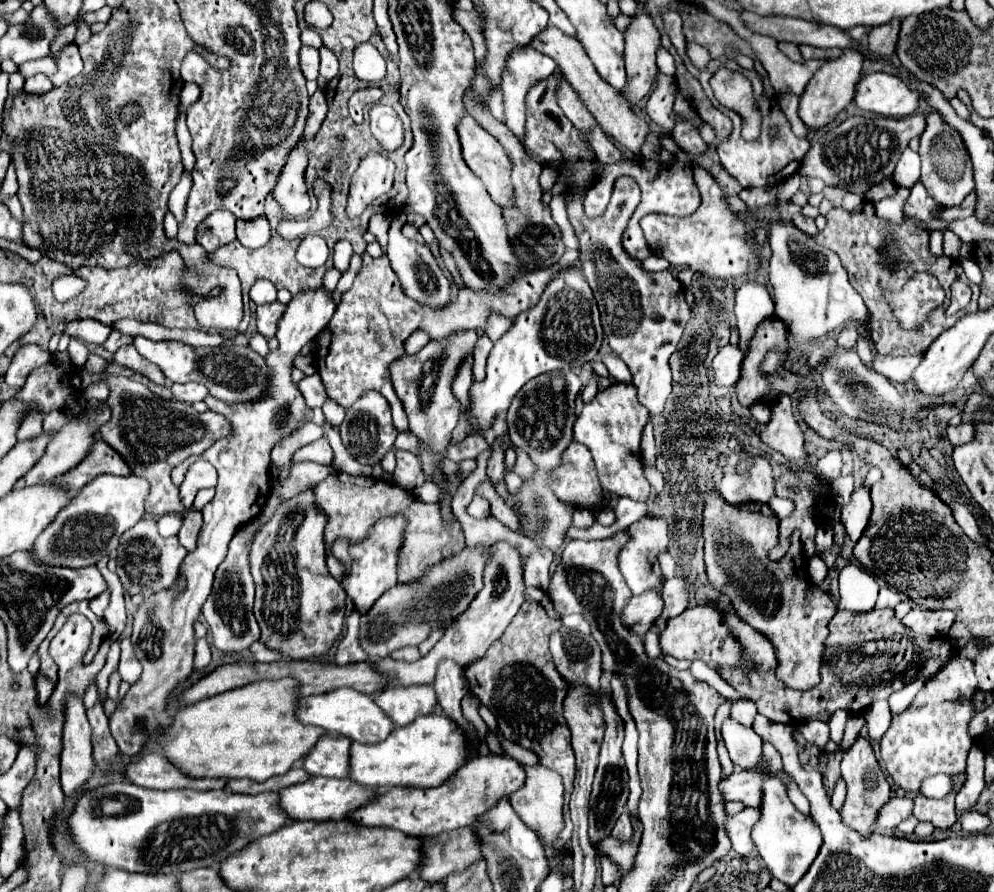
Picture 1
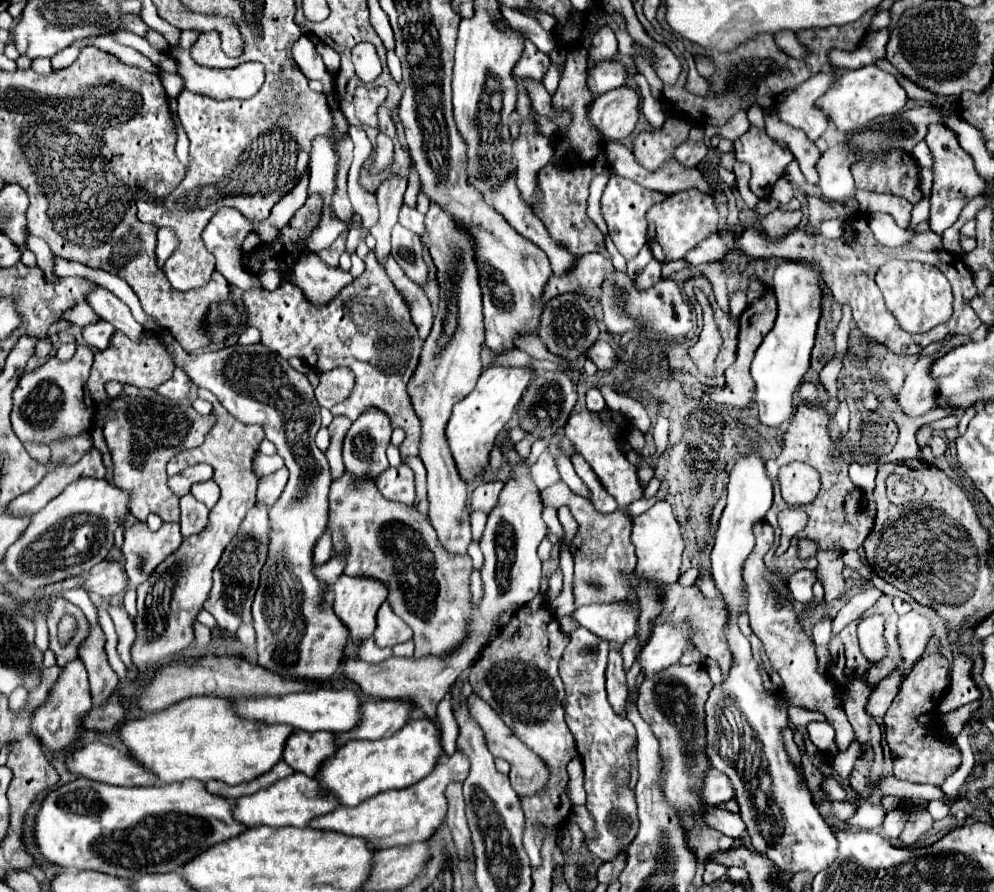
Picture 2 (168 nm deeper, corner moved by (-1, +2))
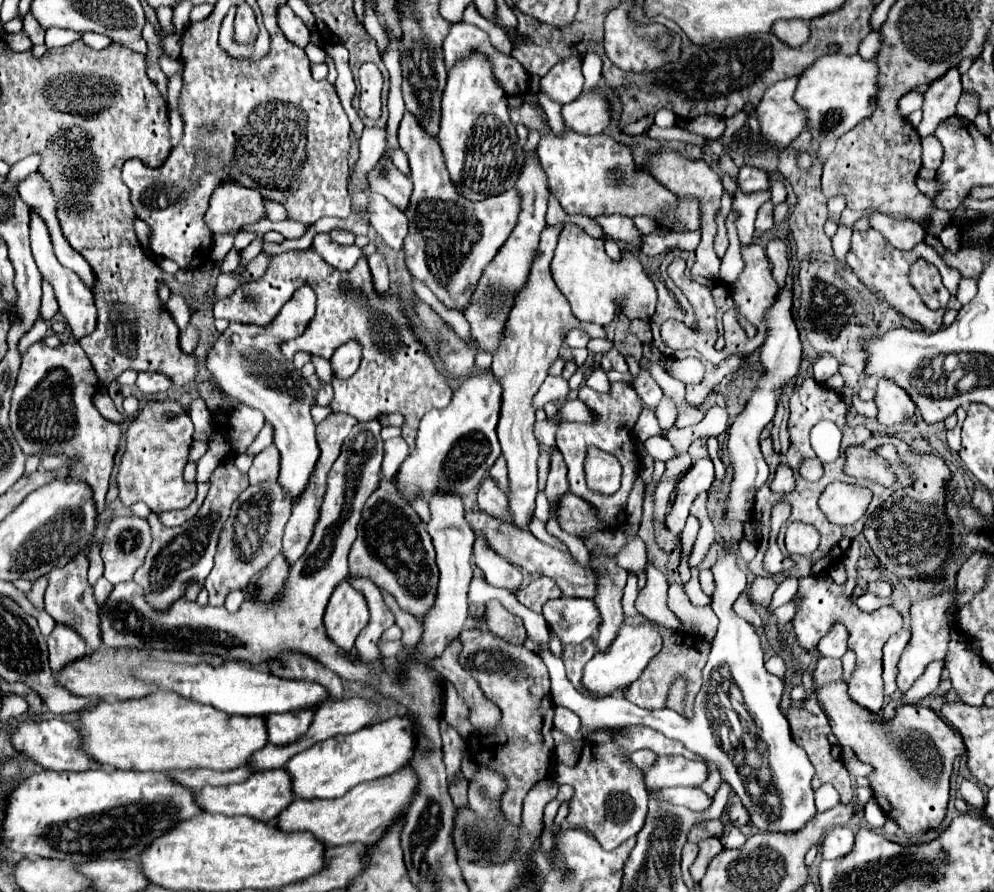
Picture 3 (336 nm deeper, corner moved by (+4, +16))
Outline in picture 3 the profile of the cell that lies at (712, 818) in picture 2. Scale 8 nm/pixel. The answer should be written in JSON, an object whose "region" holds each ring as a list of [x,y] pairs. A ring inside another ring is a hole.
{"region":[[[681,786],[663,788],[657,792],[657,796],[661,796],[661,800],[665,800],[669,804],[679,804],[679,806],[685,806],[695,812],[707,810],[711,806],[711,798],[707,798],[701,788],[681,788]]]}

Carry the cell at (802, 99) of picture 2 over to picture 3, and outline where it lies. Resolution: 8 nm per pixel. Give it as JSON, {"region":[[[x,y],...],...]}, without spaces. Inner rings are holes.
{"region":[[[787,78],[773,84],[759,106],[755,108],[755,118],[761,126],[761,138],[767,150],[769,146],[789,146],[803,130],[805,130],[805,112],[795,104],[793,92],[797,86],[797,78]]]}

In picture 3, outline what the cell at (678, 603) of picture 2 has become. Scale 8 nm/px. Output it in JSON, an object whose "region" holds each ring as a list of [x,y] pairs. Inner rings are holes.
{"region":[[[465,512],[465,520],[469,522],[471,530],[485,538],[487,546],[505,558],[509,564],[519,566],[531,574],[549,576],[557,582],[557,586],[563,590],[563,596],[577,596],[577,598],[593,598],[595,596],[595,570],[593,560],[589,560],[587,568],[579,566],[577,560],[569,552],[561,552],[557,548],[549,548],[547,544],[539,542],[527,528],[511,528],[511,524],[497,520],[485,512]]]}

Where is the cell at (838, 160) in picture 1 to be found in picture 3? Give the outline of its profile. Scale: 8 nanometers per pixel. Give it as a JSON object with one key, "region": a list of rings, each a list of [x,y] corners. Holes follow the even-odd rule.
{"region":[[[951,68],[949,72],[945,72],[945,76],[941,76],[941,80],[935,80],[925,92],[922,120],[917,127],[920,137],[925,138],[933,134],[937,124],[941,124],[941,120],[955,116],[959,96],[961,96],[961,74],[957,68]]]}

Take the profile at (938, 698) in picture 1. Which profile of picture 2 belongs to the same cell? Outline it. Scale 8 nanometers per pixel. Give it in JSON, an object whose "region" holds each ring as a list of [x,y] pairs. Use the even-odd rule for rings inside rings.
{"region":[[[922,654],[920,662],[914,670],[904,678],[898,696],[884,716],[886,726],[886,742],[890,746],[890,756],[894,762],[894,776],[898,780],[908,780],[914,784],[932,784],[942,786],[944,780],[954,774],[962,762],[958,746],[942,734],[942,730],[928,722],[928,712],[938,710],[942,694],[946,694],[950,686],[950,664],[940,654]]]}

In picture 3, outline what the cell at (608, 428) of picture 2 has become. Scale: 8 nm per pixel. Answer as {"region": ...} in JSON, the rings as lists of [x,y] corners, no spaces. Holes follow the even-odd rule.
{"region":[[[587,448],[585,458],[585,480],[589,490],[603,496],[611,496],[621,486],[621,464],[613,454],[599,448]]]}

